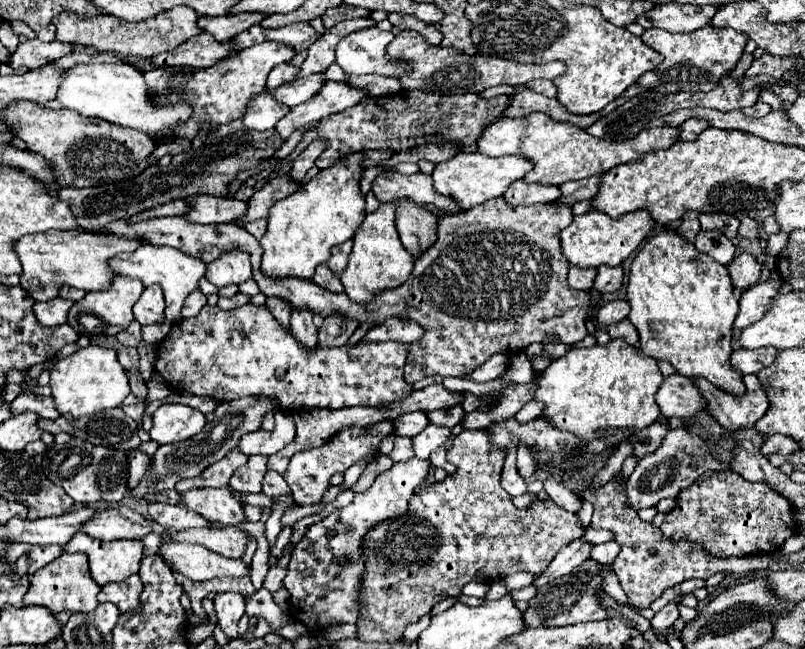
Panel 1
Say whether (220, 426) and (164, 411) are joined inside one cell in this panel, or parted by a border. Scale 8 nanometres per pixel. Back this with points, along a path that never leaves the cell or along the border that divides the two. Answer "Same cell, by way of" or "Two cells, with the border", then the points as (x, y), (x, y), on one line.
Two cells, with the border (160, 446), (186, 441), (193, 437), (193, 435), (201, 433), (208, 423)

